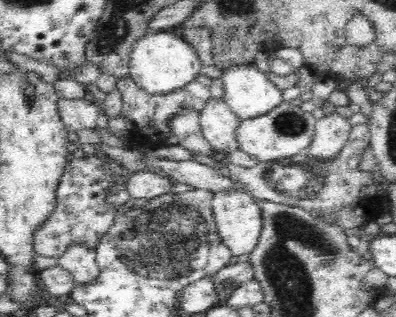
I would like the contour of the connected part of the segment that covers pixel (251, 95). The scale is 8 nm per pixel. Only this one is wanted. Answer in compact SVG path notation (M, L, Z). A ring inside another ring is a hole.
M253 64L234 66L229 70L223 70L218 83L221 98L230 107L230 110L244 122L270 115L284 102L282 92L266 78L265 73L260 72Z

